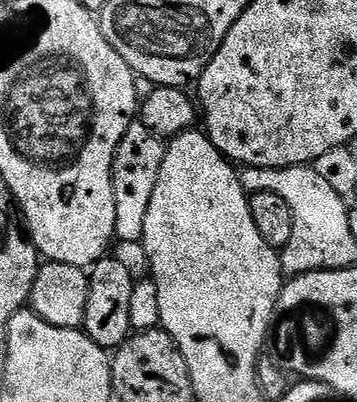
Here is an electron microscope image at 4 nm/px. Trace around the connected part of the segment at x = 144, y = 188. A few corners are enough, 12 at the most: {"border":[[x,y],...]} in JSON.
{"border":[[130,123],[113,160],[114,233],[142,239],[165,143]]}

